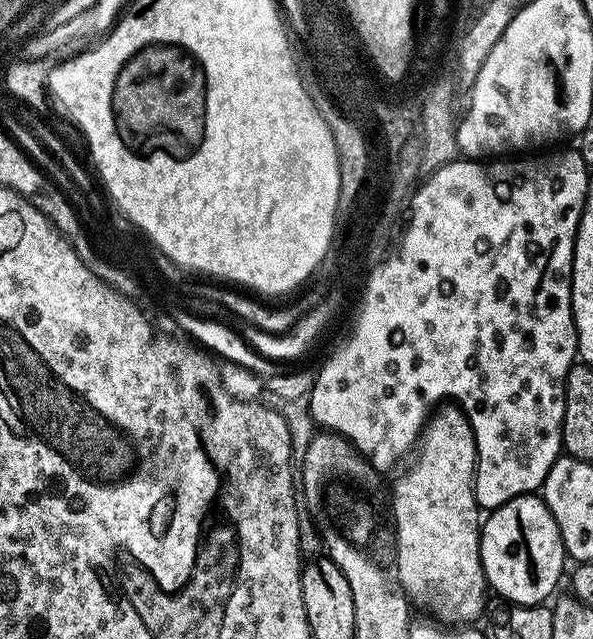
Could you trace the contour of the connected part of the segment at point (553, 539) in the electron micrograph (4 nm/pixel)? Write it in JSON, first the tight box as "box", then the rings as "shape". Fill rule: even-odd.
{"box":[480,494,568,605],"shape":[[[538,494],[512,498],[487,516],[490,517],[487,520],[485,517],[480,524],[480,558],[487,585],[504,599],[511,600],[511,605],[545,605],[555,595],[554,587],[562,576],[562,567],[568,564],[556,518],[552,518]]]}

